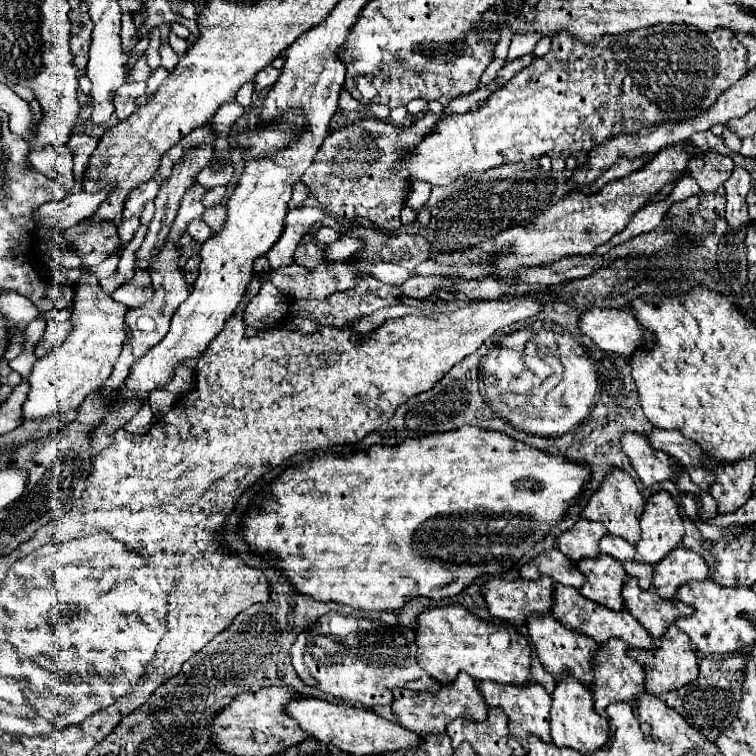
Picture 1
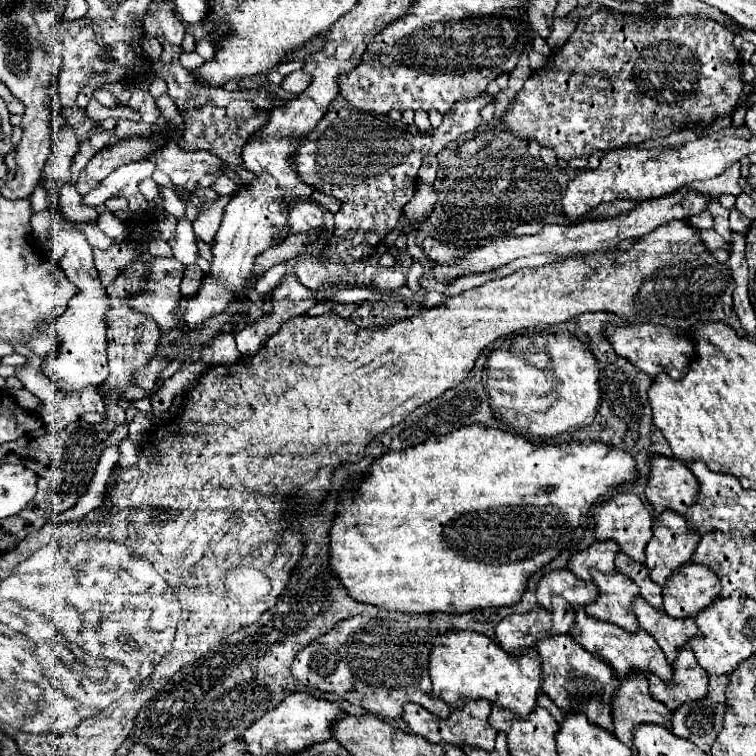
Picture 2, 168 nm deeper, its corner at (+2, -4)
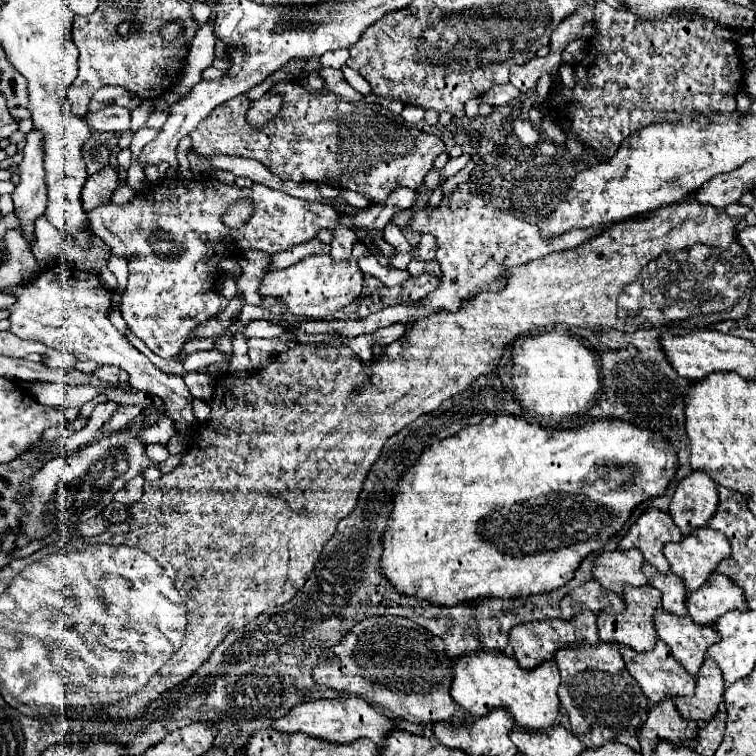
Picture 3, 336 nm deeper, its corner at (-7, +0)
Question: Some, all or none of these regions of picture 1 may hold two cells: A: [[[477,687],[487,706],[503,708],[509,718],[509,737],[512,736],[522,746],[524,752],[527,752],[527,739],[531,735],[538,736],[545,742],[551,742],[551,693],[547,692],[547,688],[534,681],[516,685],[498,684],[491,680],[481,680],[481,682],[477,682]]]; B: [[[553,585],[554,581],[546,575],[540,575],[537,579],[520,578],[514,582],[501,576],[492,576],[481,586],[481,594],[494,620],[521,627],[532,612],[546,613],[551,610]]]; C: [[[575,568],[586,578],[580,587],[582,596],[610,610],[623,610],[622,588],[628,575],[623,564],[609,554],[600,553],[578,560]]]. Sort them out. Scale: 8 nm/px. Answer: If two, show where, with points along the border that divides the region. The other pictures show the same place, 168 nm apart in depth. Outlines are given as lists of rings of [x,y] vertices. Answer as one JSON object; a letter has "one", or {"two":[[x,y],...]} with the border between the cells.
{"A":"one","B":"one","C":"one"}

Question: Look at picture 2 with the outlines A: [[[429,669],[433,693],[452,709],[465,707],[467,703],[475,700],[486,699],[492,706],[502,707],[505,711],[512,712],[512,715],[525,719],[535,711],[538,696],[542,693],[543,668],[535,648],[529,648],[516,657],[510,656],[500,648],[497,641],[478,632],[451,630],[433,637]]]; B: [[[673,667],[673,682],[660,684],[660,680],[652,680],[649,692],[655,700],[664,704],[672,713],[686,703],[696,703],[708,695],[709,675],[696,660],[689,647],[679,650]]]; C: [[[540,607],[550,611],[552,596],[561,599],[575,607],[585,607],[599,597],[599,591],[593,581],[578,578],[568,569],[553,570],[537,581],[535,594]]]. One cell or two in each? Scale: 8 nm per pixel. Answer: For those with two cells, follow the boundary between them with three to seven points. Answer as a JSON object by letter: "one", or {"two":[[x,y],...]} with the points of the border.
{"A":"one","B":"one","C":"one"}

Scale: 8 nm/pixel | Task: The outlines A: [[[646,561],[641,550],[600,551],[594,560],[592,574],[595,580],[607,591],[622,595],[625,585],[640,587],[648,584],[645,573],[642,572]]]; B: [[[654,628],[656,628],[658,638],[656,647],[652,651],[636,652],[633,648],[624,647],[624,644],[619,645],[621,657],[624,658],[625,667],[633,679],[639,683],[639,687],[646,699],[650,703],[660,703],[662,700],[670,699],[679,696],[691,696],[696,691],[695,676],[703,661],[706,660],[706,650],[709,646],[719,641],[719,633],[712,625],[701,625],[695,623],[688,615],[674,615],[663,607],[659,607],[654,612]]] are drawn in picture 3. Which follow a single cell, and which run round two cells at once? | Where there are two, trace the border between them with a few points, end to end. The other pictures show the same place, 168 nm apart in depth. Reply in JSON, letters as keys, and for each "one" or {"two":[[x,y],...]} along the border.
{"A":"one","B":{"two":[[658,638],[670,649],[672,655],[679,663],[694,677]]}}

